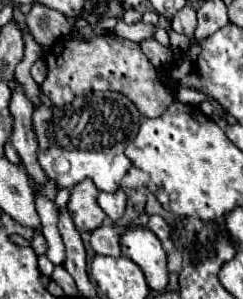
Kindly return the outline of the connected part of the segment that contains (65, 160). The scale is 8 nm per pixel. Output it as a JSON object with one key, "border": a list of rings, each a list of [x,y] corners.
{"border":[[[98,91],[86,97],[76,97],[64,107],[38,105],[32,113],[32,129],[38,141],[38,163],[46,181],[54,181],[58,189],[72,189],[84,179],[92,179],[98,191],[114,193],[120,179],[132,167],[124,155],[126,145],[136,137],[140,113],[134,103],[122,93]]]}

